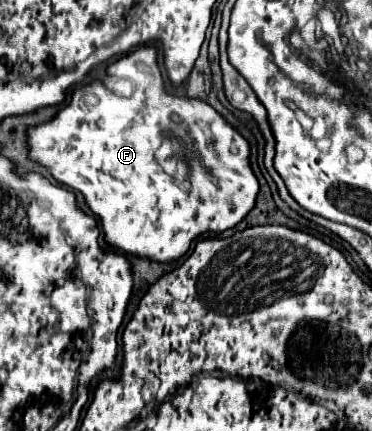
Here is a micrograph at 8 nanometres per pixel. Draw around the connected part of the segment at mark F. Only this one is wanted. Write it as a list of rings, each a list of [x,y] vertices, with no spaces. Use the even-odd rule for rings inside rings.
[[[139,47],[110,63],[103,83],[95,81],[73,91],[71,105],[65,105],[55,119],[29,129],[29,151],[31,159],[45,165],[59,183],[85,195],[89,209],[101,219],[105,241],[109,245],[123,253],[149,257],[153,261],[175,261],[189,249],[197,235],[231,229],[253,209],[259,183],[249,165],[247,141],[207,103],[167,95],[157,65],[157,51],[153,47]],[[173,121],[187,129],[199,155],[199,165],[185,177],[167,175],[153,159],[153,153],[163,143],[163,127],[169,127]]]

